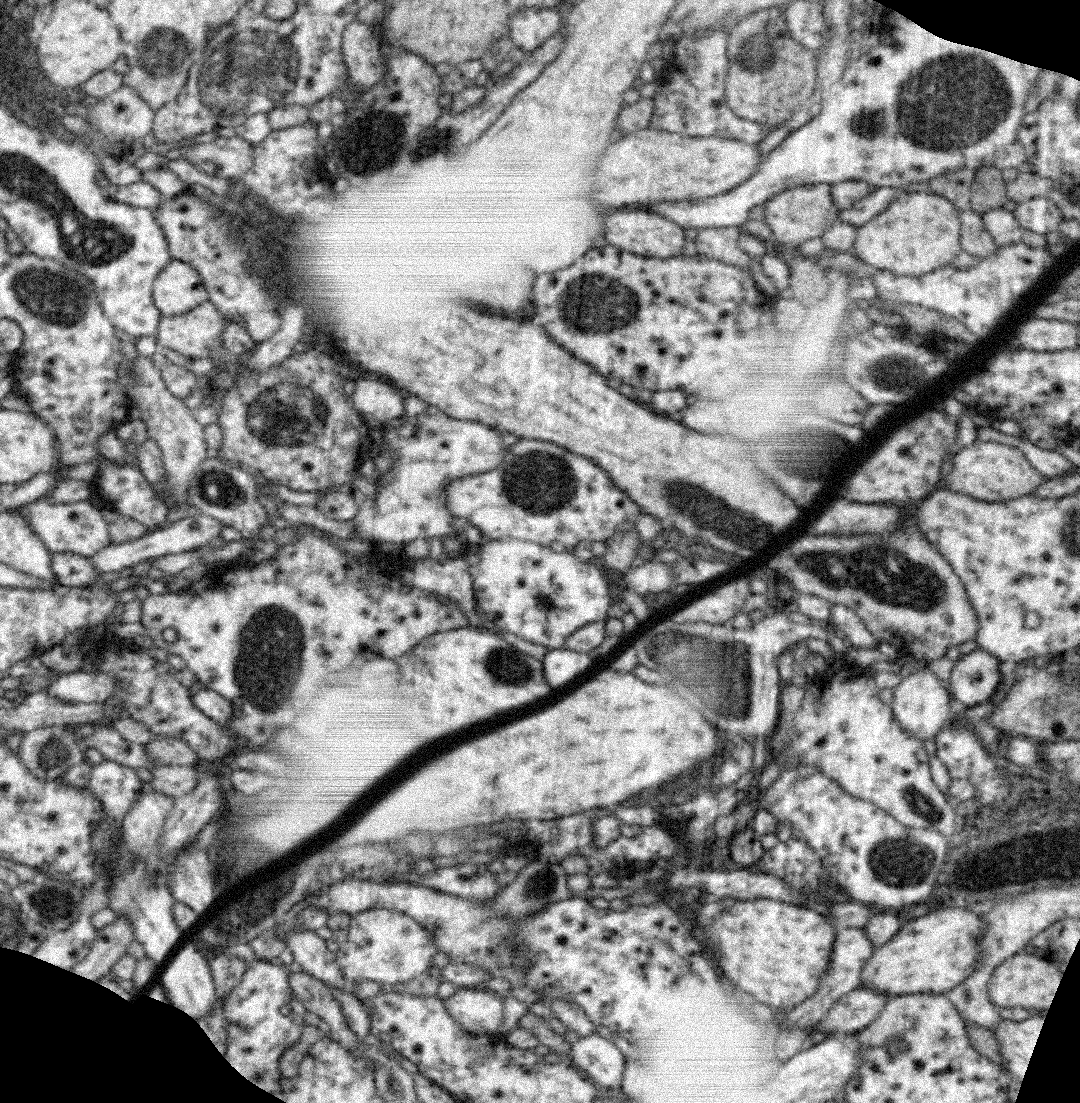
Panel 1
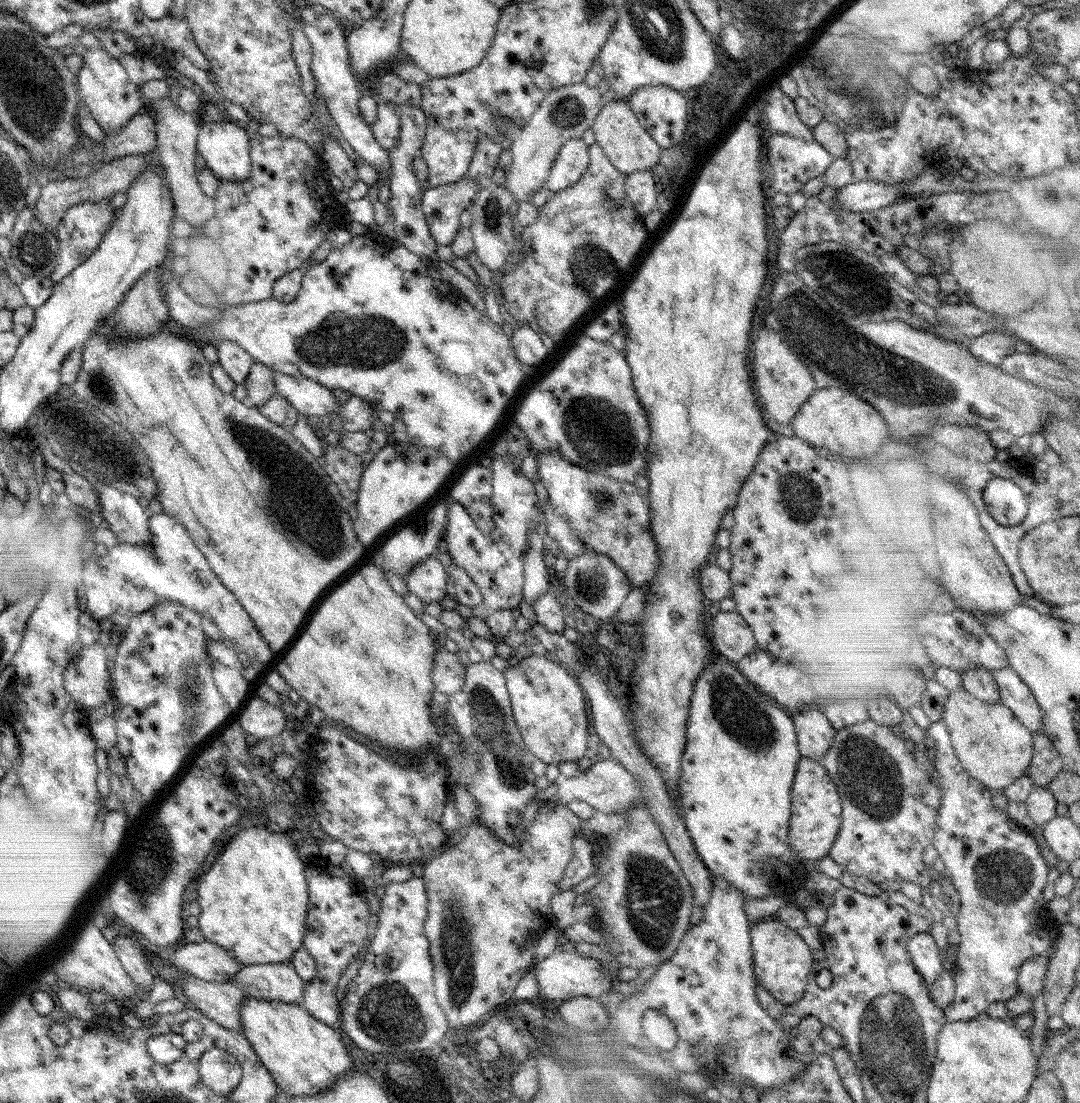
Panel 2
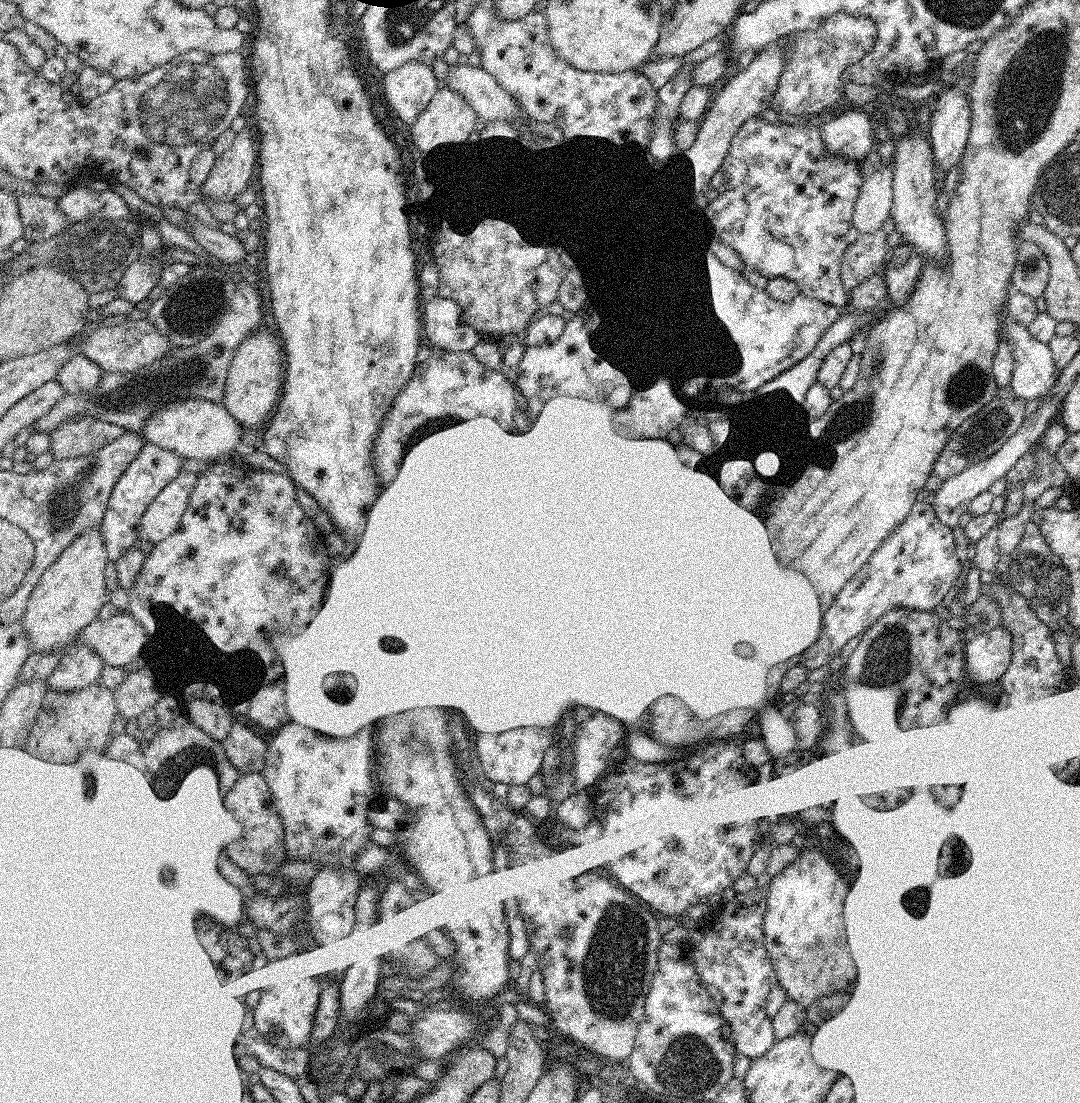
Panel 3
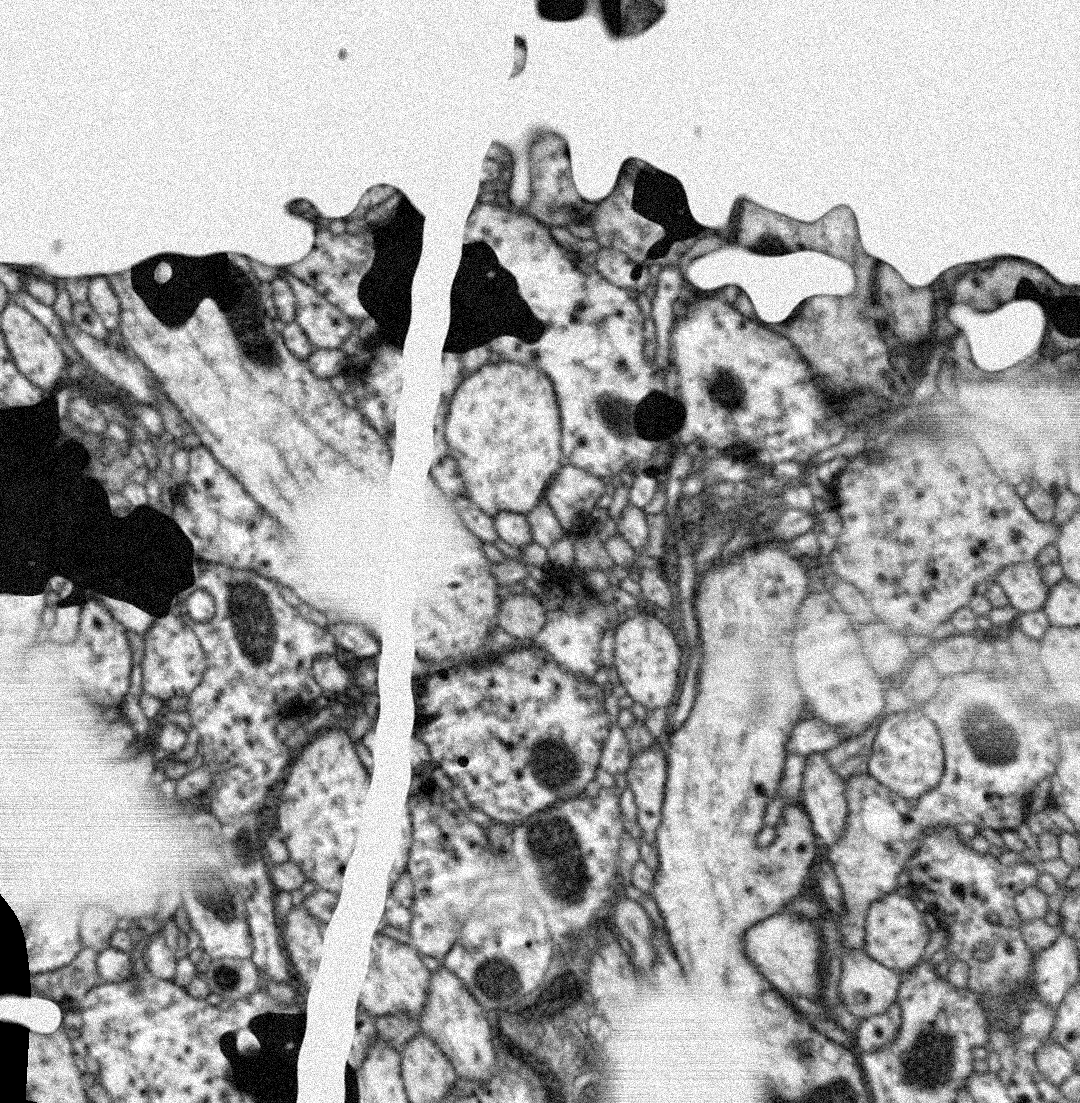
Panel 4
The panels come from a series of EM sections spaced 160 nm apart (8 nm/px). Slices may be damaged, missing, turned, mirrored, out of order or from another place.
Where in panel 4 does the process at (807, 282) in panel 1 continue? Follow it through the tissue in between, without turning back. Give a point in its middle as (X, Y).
(1028, 649)

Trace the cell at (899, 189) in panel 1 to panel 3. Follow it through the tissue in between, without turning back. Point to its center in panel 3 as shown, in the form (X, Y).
(80, 666)

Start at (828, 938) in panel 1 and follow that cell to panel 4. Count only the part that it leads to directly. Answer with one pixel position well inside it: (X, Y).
(325, 812)

